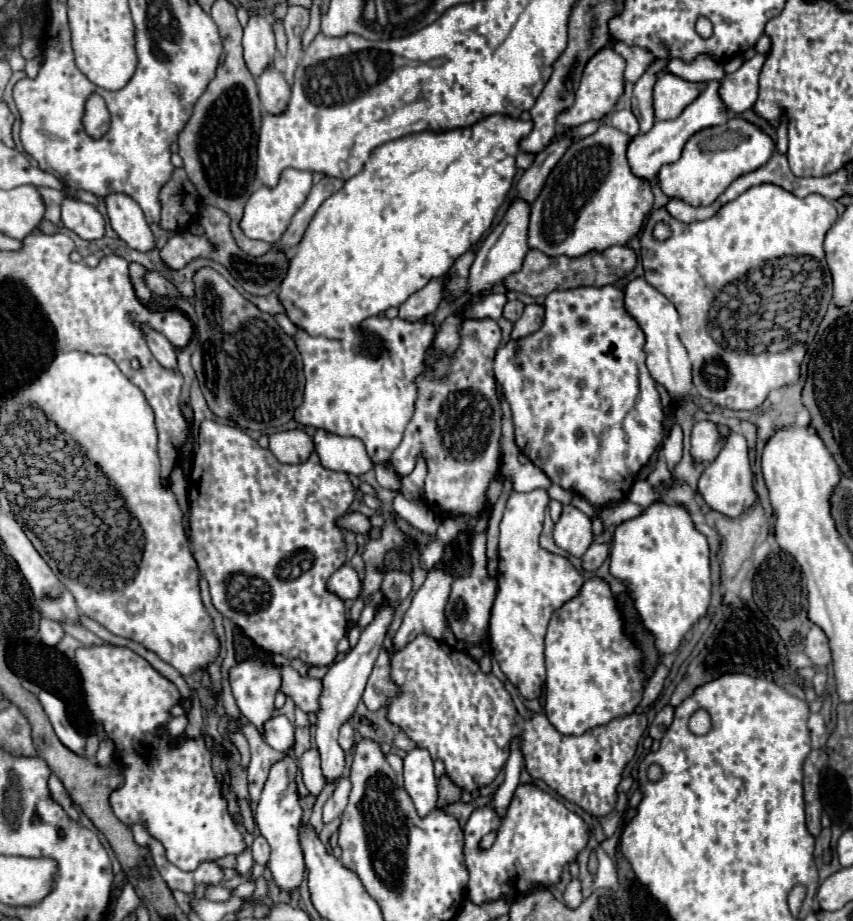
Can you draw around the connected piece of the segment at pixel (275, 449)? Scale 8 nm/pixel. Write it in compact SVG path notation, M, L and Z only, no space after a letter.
M304 430L276 432L270 436L270 452L282 464L302 464L314 452L314 444Z

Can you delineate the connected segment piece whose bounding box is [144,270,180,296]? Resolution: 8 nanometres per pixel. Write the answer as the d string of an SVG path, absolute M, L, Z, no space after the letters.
M148 270L146 276L144 276L144 280L146 280L146 286L148 286L154 294L158 294L158 296L180 296L180 294L176 292L176 288L174 288L162 274L158 274L158 272Z

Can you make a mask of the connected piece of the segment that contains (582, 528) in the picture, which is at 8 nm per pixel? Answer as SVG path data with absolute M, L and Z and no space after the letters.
M564 504L560 520L554 524L554 544L568 554L580 558L592 544L592 522L590 518L570 504Z

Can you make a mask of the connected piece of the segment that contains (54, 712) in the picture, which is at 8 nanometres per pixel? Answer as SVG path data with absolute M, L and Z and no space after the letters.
M42 690L42 692L38 694L38 700L40 700L40 704L44 706L44 712L46 712L46 716L48 716L50 724L52 724L56 736L58 736L58 740L60 740L68 750L72 750L74 754L84 756L86 738L80 736L80 734L72 728L68 716L66 716L66 704L64 704L60 698L56 698L54 694L46 692L46 690Z

